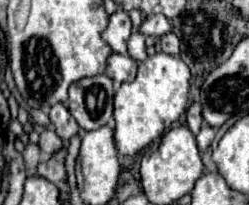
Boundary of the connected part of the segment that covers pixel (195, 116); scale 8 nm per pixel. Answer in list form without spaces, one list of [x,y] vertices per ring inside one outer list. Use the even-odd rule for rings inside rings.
[[[192,104],[190,110],[186,112],[186,116],[188,116],[188,128],[194,130],[194,134],[196,134],[196,130],[202,126],[202,114],[198,110],[198,104]]]

